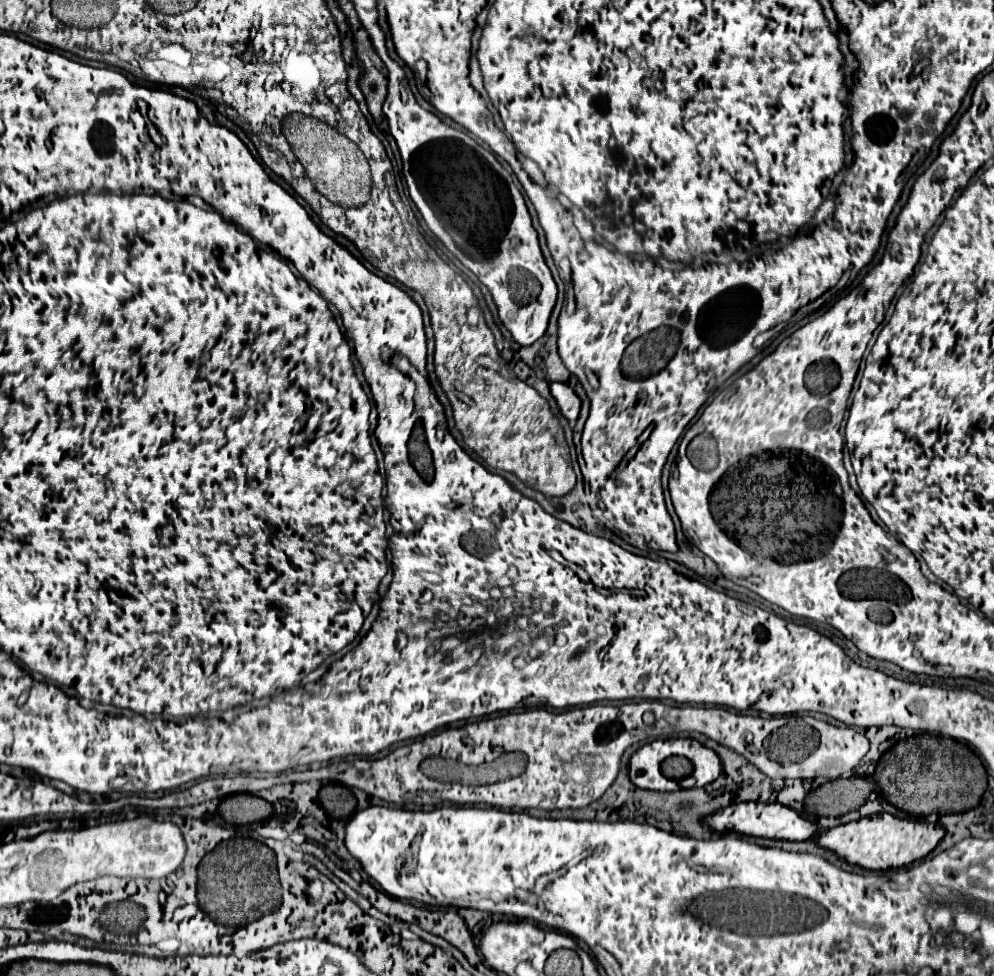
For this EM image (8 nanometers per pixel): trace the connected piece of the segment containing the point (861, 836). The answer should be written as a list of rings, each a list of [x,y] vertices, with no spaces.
[[[875,814],[835,828],[821,830],[815,836],[815,842],[825,850],[835,852],[841,860],[845,860],[851,866],[859,866],[865,870],[889,870],[927,856],[941,842],[943,834],[945,830],[939,824],[927,824],[909,818],[893,818],[891,814]]]

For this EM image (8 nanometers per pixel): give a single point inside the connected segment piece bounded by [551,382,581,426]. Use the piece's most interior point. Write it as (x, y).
(569, 404)

